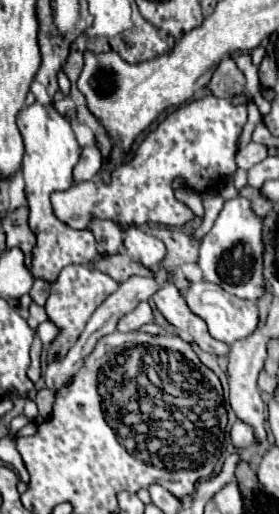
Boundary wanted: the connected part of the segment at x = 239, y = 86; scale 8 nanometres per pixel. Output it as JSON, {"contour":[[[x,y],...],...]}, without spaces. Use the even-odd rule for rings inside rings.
{"contour":[[[226,57],[220,67],[216,69],[212,81],[208,83],[208,89],[216,97],[234,97],[234,95],[244,95],[246,93],[246,77],[238,69],[232,57]]]}

